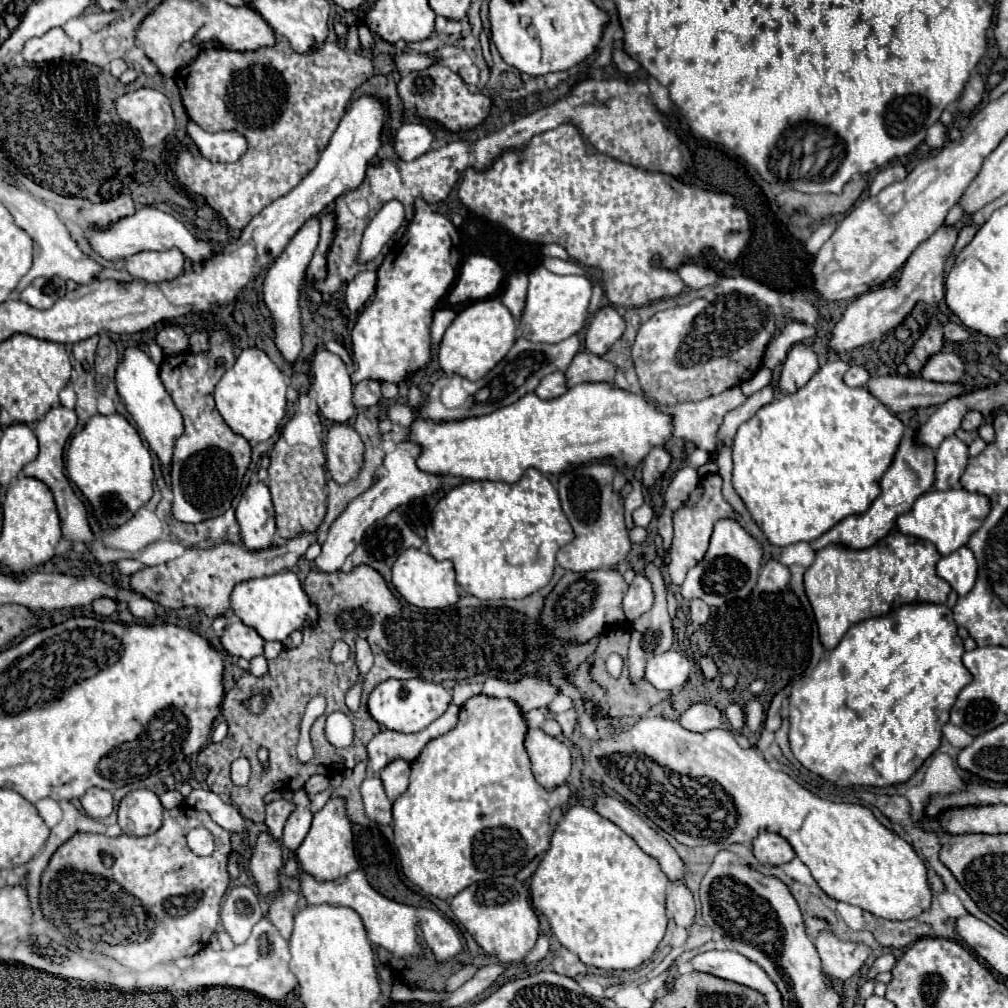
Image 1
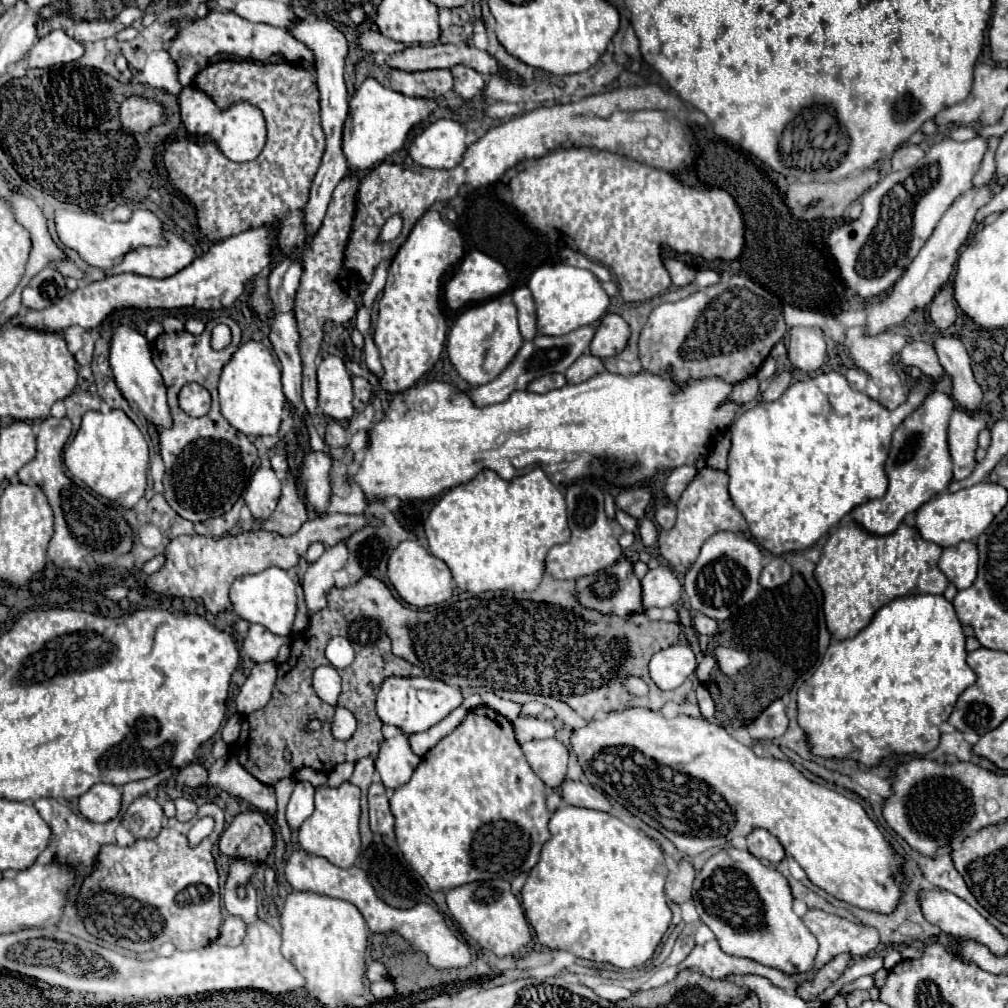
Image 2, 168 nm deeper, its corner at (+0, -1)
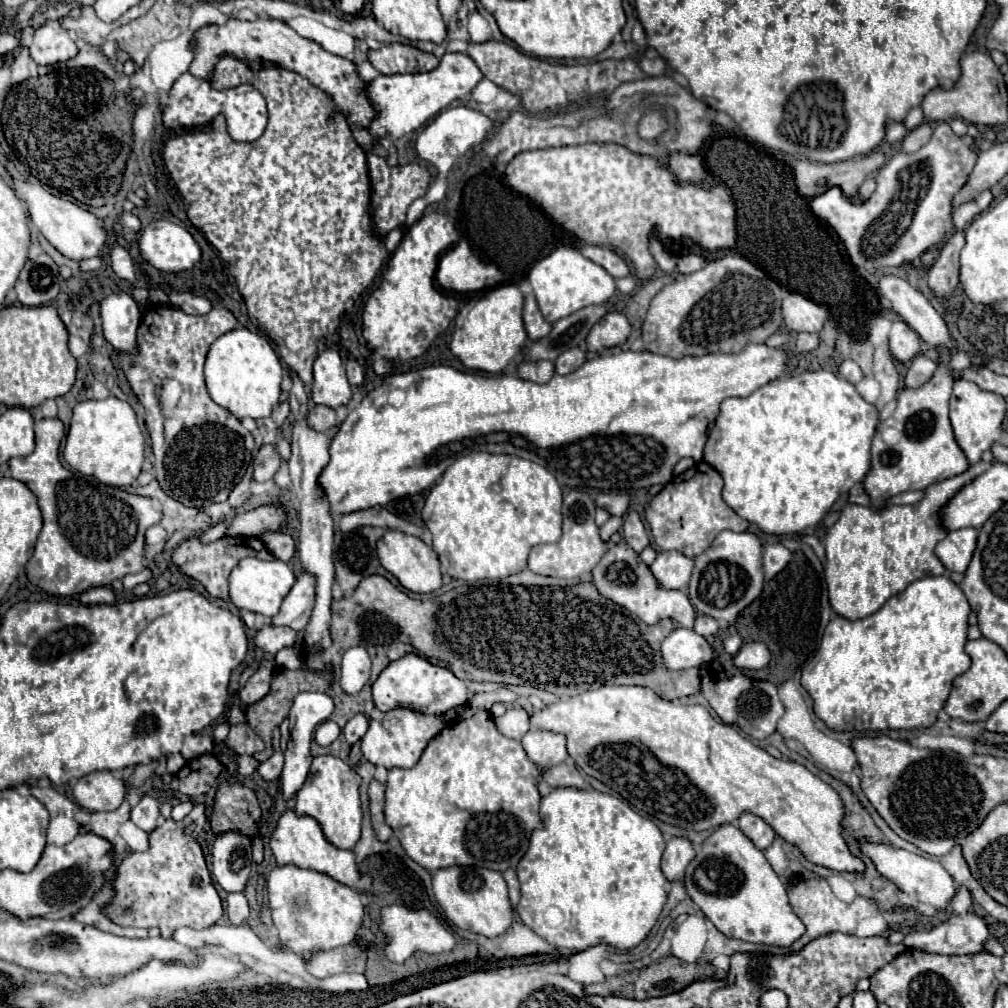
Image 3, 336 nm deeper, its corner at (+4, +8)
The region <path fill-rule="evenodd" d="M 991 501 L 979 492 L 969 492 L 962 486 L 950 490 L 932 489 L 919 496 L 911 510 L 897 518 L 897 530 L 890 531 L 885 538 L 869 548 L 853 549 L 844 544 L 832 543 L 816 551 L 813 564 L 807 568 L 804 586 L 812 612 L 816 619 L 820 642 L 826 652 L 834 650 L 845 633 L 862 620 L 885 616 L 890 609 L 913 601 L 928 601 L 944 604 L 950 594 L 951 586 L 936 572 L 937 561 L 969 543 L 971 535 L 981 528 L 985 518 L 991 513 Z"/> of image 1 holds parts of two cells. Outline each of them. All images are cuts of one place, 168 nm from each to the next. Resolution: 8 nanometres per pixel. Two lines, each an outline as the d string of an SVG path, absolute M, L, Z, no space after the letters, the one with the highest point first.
M962 486L950 490L932 489L919 496L911 510L897 518L897 530L909 536L932 542L942 556L947 556L969 543L971 535L981 528L991 513L991 501L979 492L969 492Z
M898 530L890 531L885 538L869 548L853 549L844 544L832 543L816 551L813 564L807 568L804 586L812 612L816 619L820 642L826 652L834 650L845 636L845 633L862 620L877 616L885 616L890 609L913 601L928 601L934 604L944 604L950 594L951 586L936 572L937 561L941 558L937 547L925 540L903 534Z

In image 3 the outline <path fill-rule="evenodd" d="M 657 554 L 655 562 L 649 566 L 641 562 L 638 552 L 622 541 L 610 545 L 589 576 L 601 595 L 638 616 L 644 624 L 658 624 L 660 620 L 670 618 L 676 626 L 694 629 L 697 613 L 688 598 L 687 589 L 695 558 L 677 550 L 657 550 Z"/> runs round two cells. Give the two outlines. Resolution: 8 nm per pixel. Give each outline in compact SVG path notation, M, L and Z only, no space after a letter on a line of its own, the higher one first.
M622 541L610 545L589 576L592 577L592 581L601 595L626 608L632 615L638 616L644 624L658 624L660 620L670 618L676 626L694 629L697 613L691 605L687 591L662 588L651 572L650 566L641 562L639 553L629 547L627 542Z
M657 550L657 554L650 570L657 578L658 584L667 590L687 591L695 558L690 558L677 550Z

